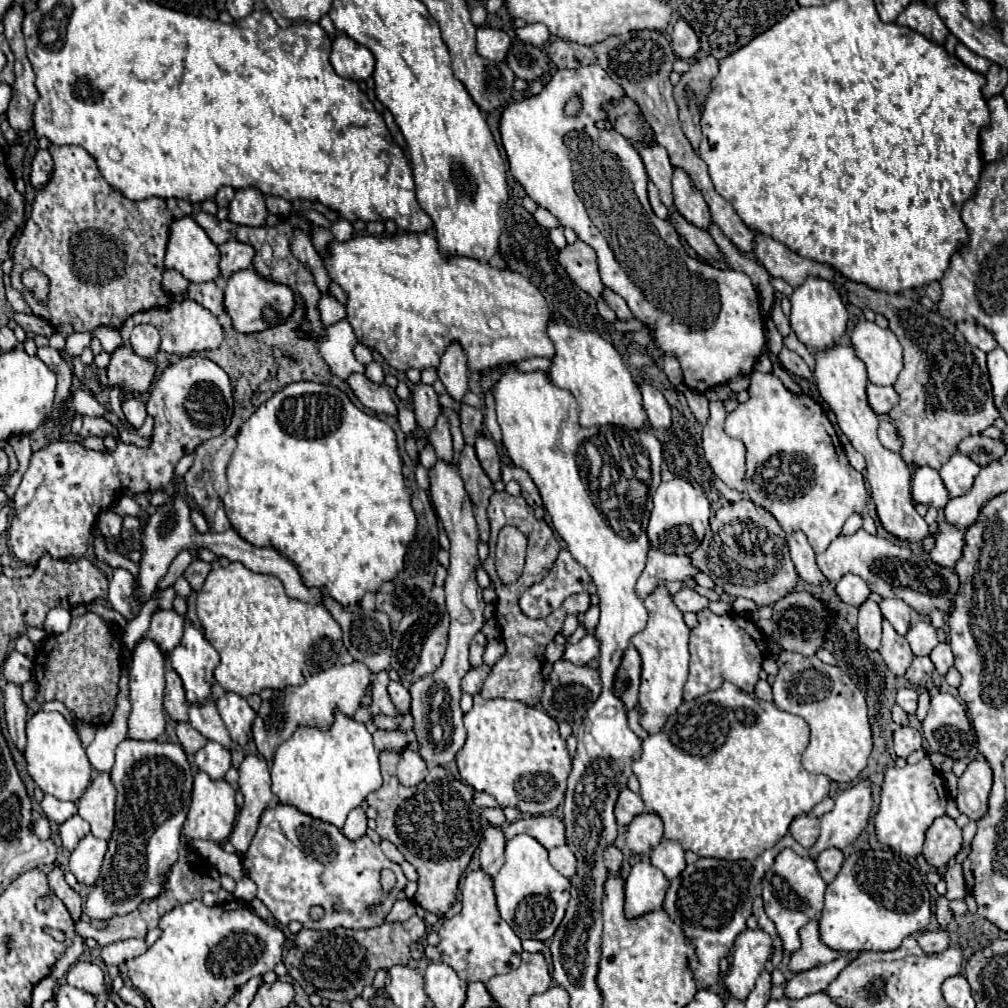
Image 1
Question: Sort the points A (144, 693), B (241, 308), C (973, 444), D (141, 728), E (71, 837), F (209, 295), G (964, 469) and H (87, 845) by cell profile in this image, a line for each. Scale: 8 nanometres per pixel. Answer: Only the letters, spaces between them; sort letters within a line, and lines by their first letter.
A D
B
C
E
F
G
H

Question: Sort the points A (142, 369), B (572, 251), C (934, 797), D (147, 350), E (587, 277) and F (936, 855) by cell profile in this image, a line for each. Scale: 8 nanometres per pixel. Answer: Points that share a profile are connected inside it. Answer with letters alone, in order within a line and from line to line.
A
B E
C
D
F

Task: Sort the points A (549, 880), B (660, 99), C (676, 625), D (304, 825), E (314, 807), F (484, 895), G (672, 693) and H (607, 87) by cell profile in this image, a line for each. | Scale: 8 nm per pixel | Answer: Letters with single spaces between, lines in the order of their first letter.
A
B
C G
D
E
F
H

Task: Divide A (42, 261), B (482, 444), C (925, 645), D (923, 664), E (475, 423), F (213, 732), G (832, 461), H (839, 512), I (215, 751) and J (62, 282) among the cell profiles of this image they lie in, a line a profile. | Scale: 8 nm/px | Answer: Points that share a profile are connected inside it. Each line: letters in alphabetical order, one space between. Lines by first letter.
A J
B
C
D
E
F
G H
I

